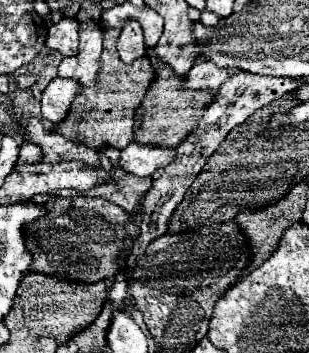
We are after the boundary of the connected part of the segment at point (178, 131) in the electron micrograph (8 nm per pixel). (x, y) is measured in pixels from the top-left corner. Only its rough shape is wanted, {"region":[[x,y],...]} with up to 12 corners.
{"region":[[148,56],[155,76],[134,122],[134,142],[172,148],[192,132],[206,90]]}

